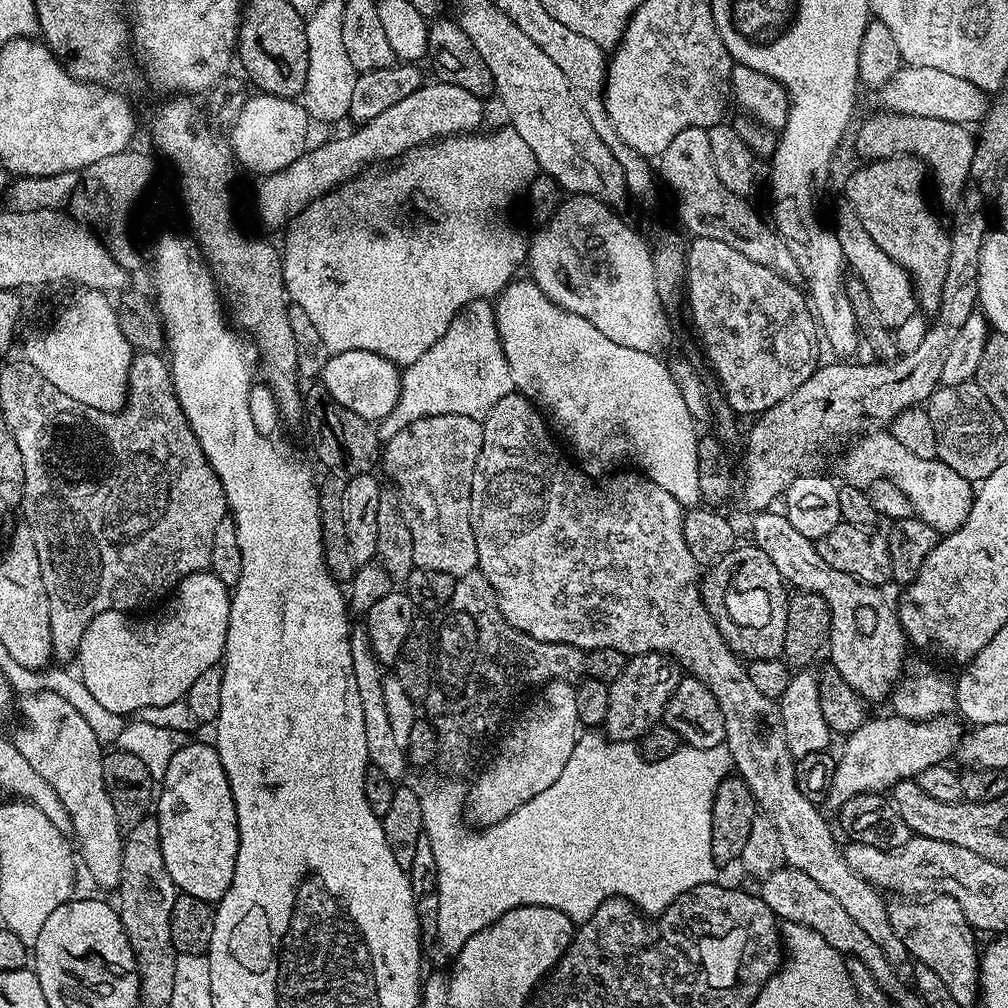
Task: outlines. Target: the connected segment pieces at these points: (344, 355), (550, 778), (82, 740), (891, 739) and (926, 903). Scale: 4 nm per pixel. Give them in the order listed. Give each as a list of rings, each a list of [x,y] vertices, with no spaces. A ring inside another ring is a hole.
[[[346,350],[329,355],[322,373],[322,386],[346,410],[354,410],[369,422],[379,422],[396,405],[400,397],[402,372],[386,358],[368,350]]]
[[[567,679],[549,680],[547,684],[543,685],[542,692],[544,692],[544,696],[530,701],[521,710],[520,717],[513,722],[512,729],[508,733],[505,731],[499,737],[500,749],[497,750],[492,765],[488,769],[485,767],[475,777],[477,780],[473,782],[472,789],[468,792],[468,804],[466,800],[466,816],[467,819],[469,816],[474,823],[480,824],[479,826],[497,824],[515,812],[519,812],[523,804],[530,802],[530,798],[550,790],[550,786],[554,786],[554,782],[558,782],[558,774],[562,774],[562,770],[566,770],[566,762],[570,762],[570,754],[578,739],[576,728],[581,727],[578,718],[576,689]]]
[[[37,691],[19,701],[18,712],[24,715],[24,728],[14,735],[22,758],[50,782],[66,806],[72,823],[71,835],[80,843],[78,856],[84,859],[84,868],[100,888],[119,889],[122,874],[122,856],[125,837],[114,818],[114,806],[110,806],[110,794],[106,790],[102,770],[102,745],[93,724],[86,722],[78,710],[58,692]]]
[[[897,714],[867,719],[857,732],[843,741],[844,753],[836,760],[834,778],[826,799],[836,810],[855,796],[880,794],[900,780],[911,780],[922,770],[947,761],[957,751],[962,731],[952,718],[905,719]]]
[[[937,895],[925,899],[923,902],[896,903],[900,904],[889,903],[887,905],[890,926],[894,926],[894,930],[900,935],[905,948],[908,949],[909,957],[915,963],[930,966],[930,970],[934,970],[934,974],[938,974],[938,978],[942,978],[942,982],[946,982],[946,990],[950,990],[954,1002],[958,1002],[962,1006],[968,1006],[968,1003],[972,1000],[972,995],[975,997],[978,992],[981,953],[978,948],[976,952],[977,933],[972,925],[965,920],[963,906],[954,898]]]

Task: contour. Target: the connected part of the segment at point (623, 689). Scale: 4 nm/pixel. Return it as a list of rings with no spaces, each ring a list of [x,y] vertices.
[[[647,652],[644,656],[629,659],[624,669],[618,674],[618,678],[608,685],[610,707],[606,710],[606,718],[602,725],[603,735],[612,742],[639,741],[640,737],[646,735],[651,728],[657,727],[663,721],[666,702],[670,702],[681,678],[681,669],[667,655]]]

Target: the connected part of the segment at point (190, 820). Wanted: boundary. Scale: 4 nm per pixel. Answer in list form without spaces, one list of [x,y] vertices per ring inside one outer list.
[[[187,742],[170,760],[154,812],[160,822],[160,845],[168,859],[168,873],[185,896],[218,902],[230,890],[238,858],[238,818],[232,787],[220,755],[211,743]]]

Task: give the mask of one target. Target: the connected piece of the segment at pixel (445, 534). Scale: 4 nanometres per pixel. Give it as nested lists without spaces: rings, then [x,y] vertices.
[[[425,414],[383,445],[382,468],[384,464],[400,502],[400,513],[410,526],[418,568],[442,570],[442,574],[457,578],[477,571],[470,498],[483,433],[484,425],[475,416]]]

